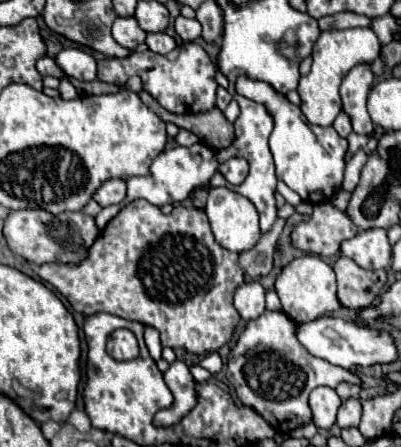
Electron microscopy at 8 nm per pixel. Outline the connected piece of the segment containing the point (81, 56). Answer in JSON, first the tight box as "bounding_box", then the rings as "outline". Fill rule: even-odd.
{"bounding_box":[56,48,96,82],"outline":[[[64,48],[56,56],[56,64],[76,80],[90,82],[96,78],[96,60],[90,52],[80,50],[80,48]]]}

